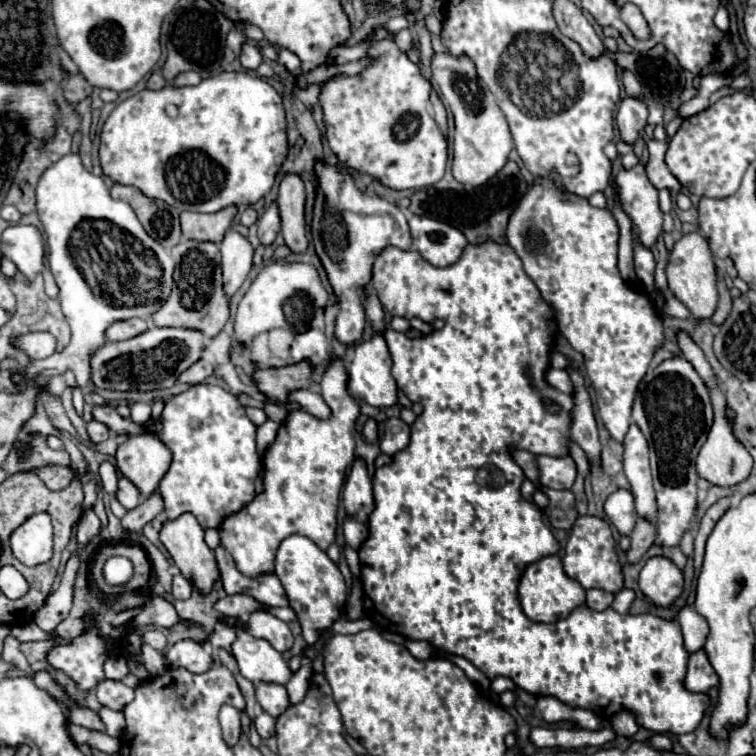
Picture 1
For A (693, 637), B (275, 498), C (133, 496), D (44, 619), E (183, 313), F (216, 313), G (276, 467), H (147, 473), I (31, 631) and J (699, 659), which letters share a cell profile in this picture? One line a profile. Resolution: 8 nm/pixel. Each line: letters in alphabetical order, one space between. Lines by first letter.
A
B G
C
D
E F
H
I
J

